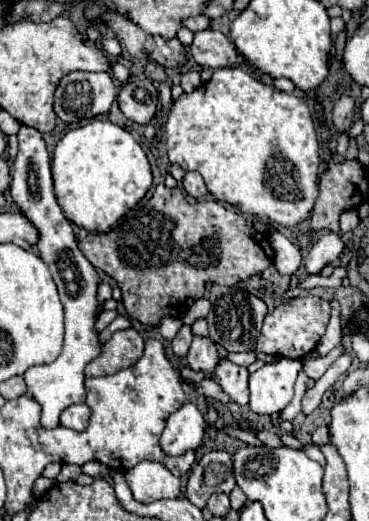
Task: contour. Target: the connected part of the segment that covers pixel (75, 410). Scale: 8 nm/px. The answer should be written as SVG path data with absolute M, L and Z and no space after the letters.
M73 404L61 414L61 424L71 430L83 432L87 428L89 416L91 416L91 408L87 404Z

